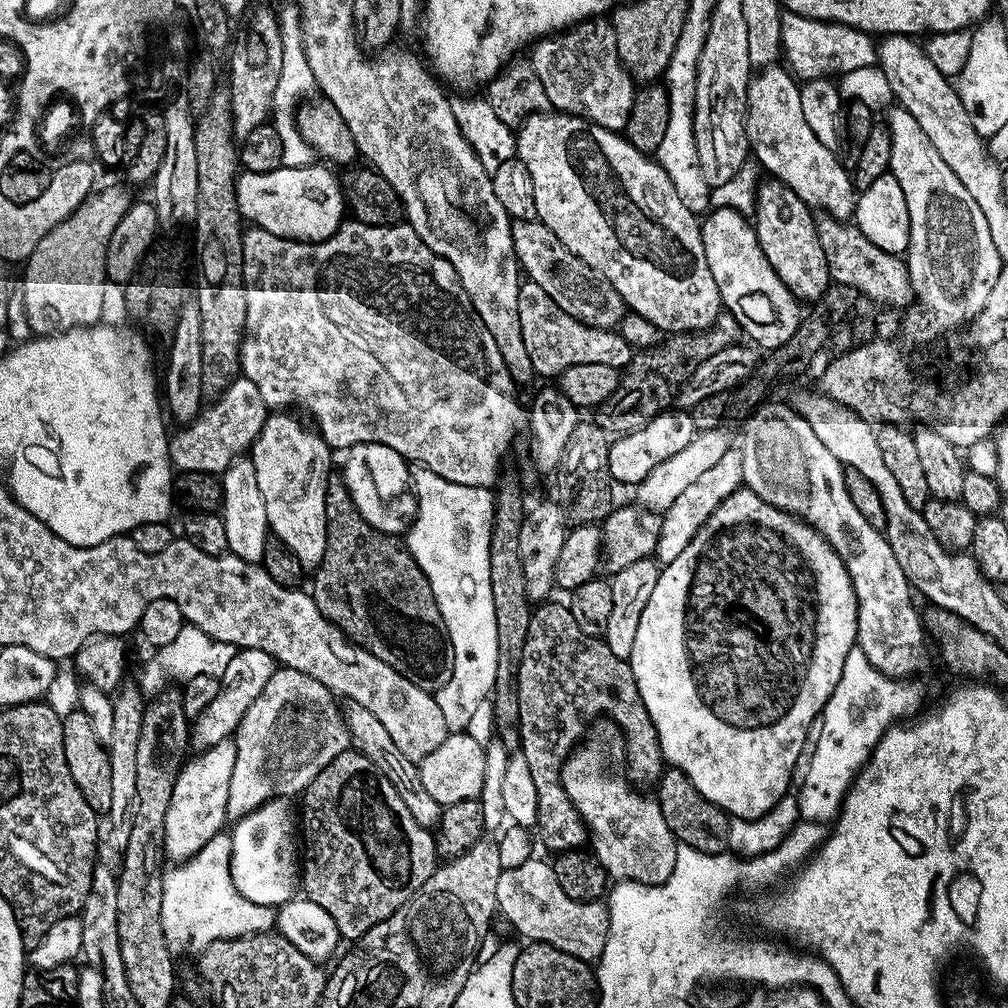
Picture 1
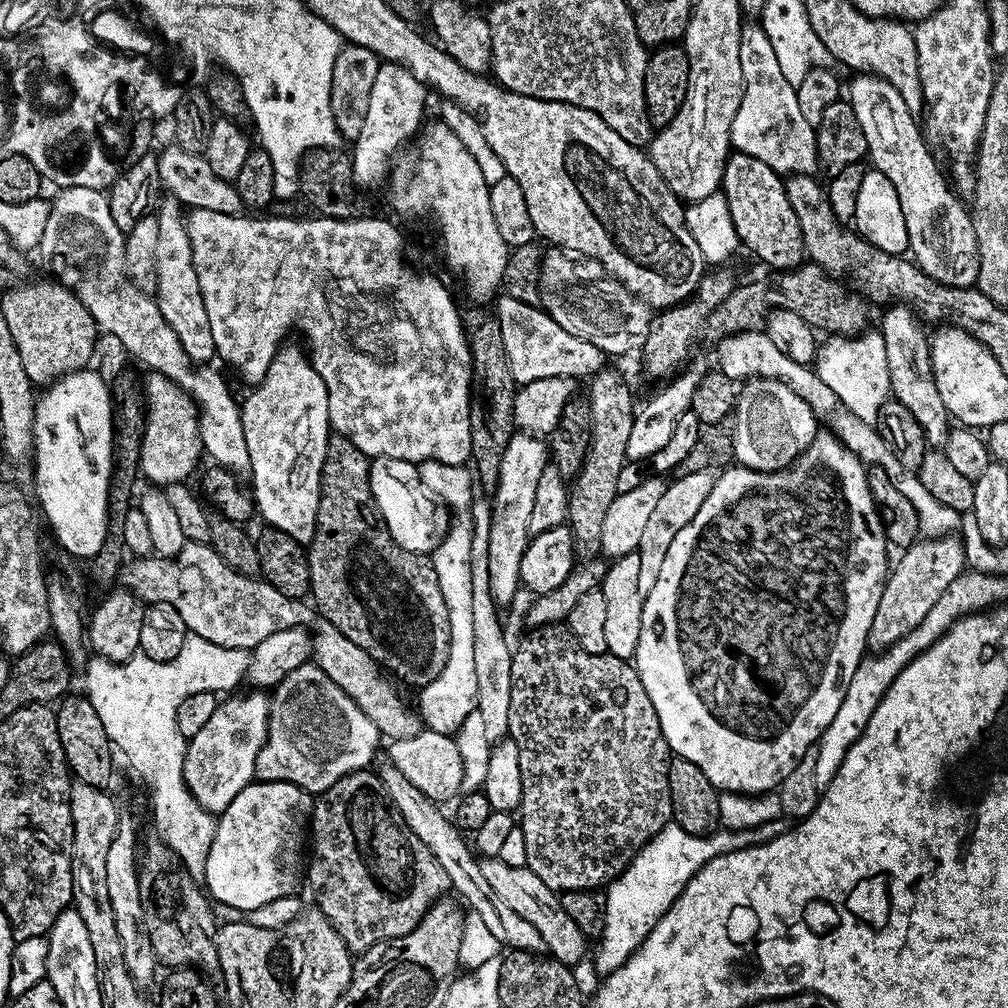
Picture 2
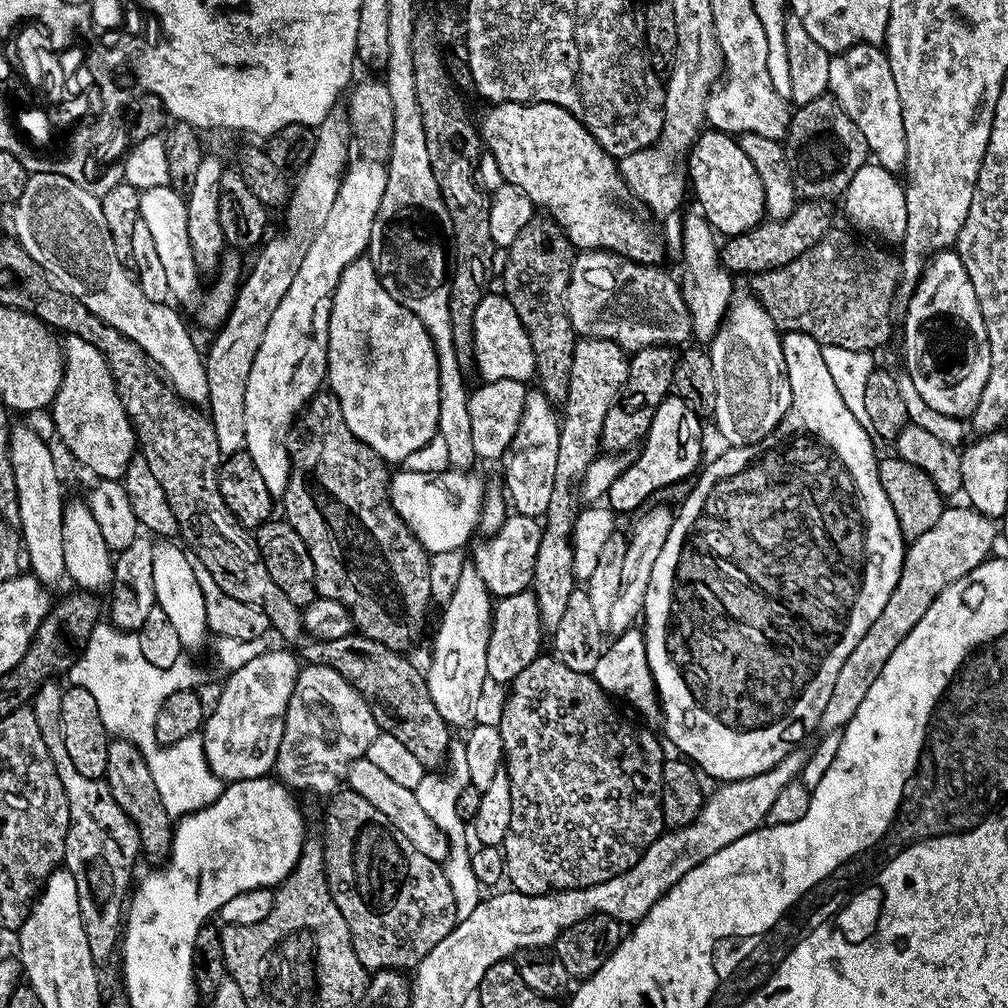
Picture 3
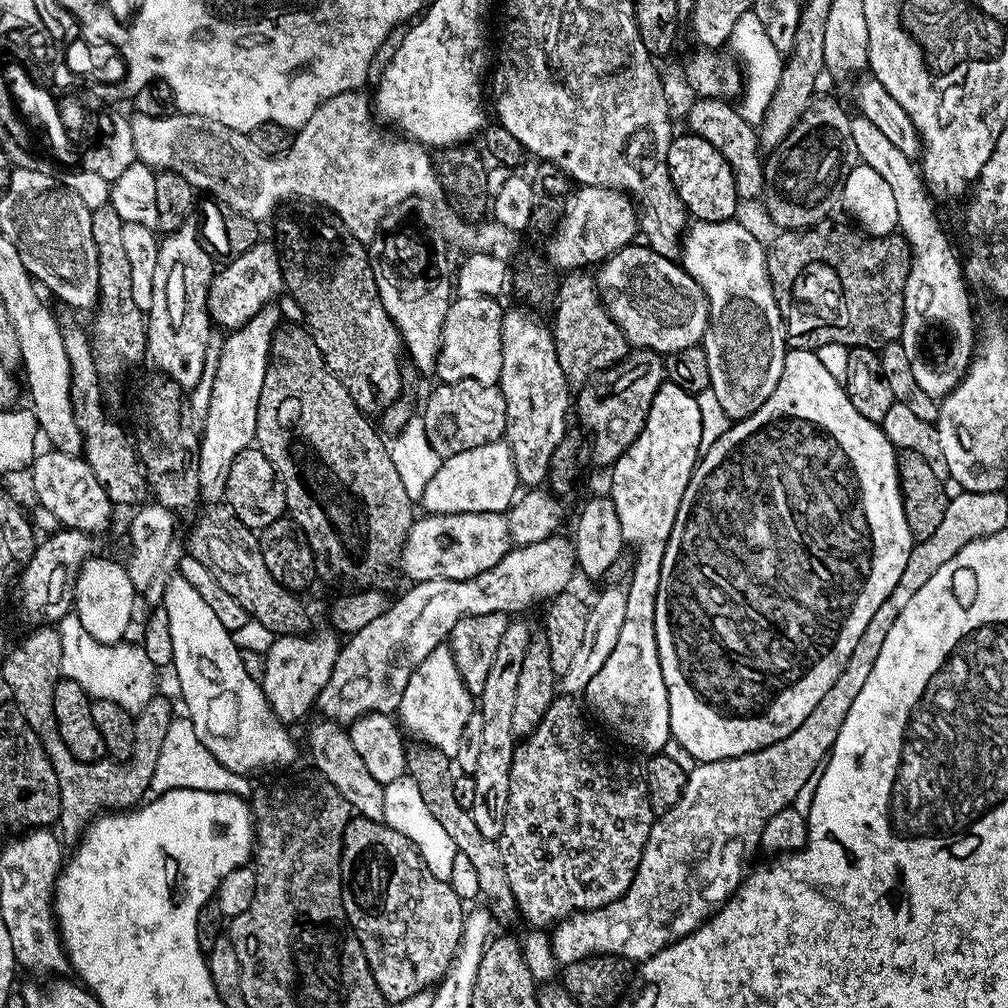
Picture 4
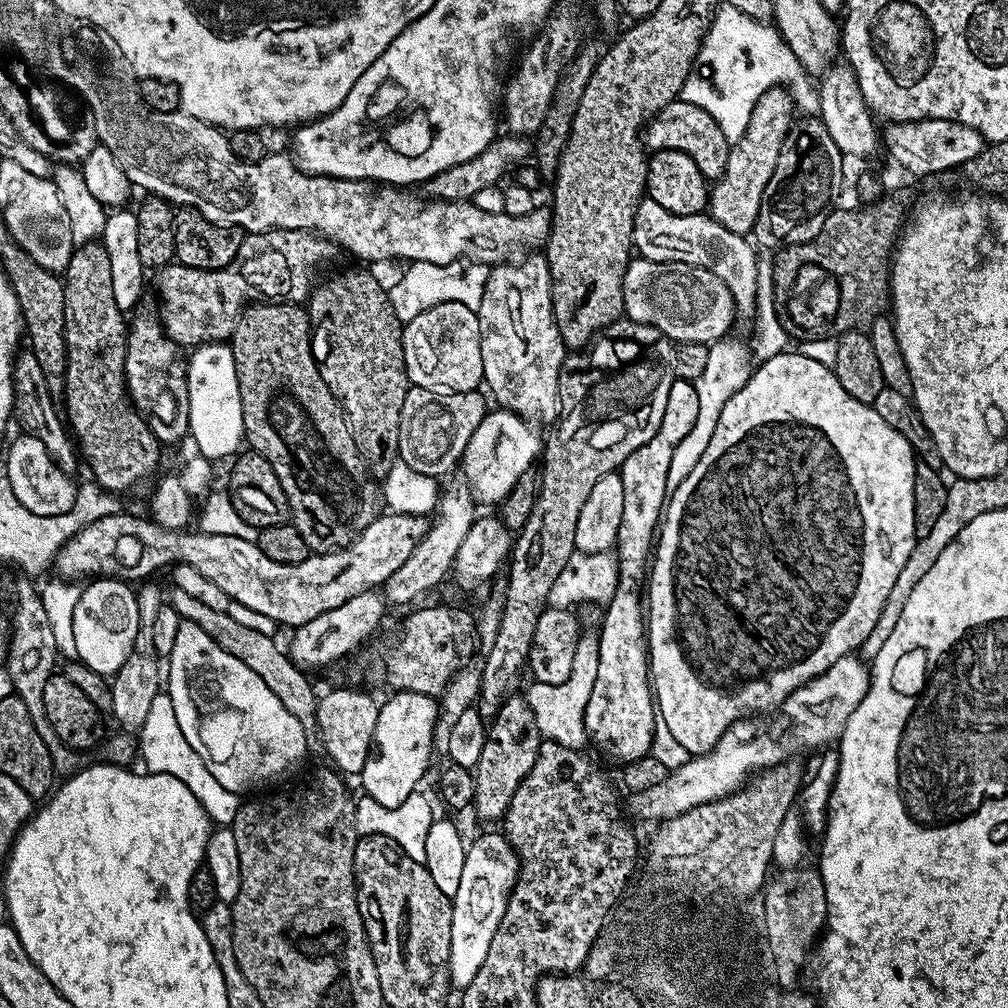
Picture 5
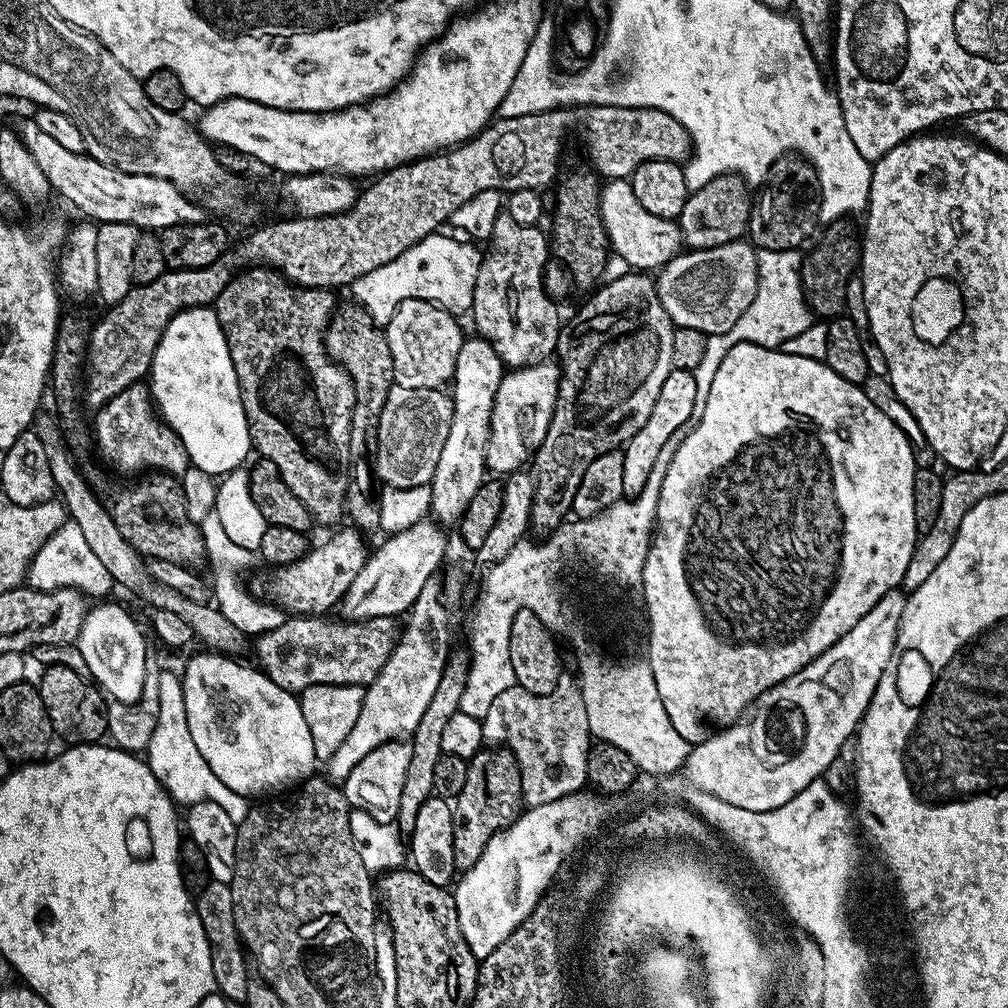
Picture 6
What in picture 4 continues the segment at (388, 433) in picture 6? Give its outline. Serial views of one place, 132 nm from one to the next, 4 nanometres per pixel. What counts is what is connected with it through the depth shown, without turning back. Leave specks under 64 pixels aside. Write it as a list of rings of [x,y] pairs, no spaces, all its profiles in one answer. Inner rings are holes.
[[[459,380],[453,384],[440,382],[437,385],[424,404],[422,419],[427,437],[440,457],[447,458],[489,444],[505,435],[508,427],[506,398],[499,387],[473,380]]]

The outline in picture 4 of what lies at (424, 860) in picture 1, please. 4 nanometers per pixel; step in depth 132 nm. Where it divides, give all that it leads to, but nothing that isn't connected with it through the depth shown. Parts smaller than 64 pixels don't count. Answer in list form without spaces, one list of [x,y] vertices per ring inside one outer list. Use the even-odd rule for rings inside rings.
[[[359,814],[353,815],[349,820],[344,837],[342,838],[342,862],[340,863],[340,877],[342,878],[342,906],[348,915],[348,925],[354,930],[362,950],[366,954],[366,962],[374,974],[374,982],[378,982],[378,990],[382,990],[385,1001],[394,1006],[398,1002],[406,1002],[406,998],[414,998],[419,992],[429,991],[440,983],[453,961],[457,957],[457,949],[463,937],[463,922],[466,913],[465,901],[454,894],[451,884],[441,878],[434,878],[427,869],[426,862],[420,856],[419,851],[411,841],[407,840],[398,830],[394,830],[384,820],[371,820]]]

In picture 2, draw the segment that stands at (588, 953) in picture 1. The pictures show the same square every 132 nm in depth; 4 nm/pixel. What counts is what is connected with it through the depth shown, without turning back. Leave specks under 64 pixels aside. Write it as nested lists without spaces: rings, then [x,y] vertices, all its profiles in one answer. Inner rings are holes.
[[[483,857],[479,861],[479,866],[483,878],[501,895],[502,902],[509,906],[510,910],[514,910],[524,921],[530,922],[538,931],[547,953],[560,964],[575,967],[586,952],[588,940],[575,925],[574,920],[561,909],[559,895],[546,886],[542,878],[530,871],[527,865],[510,867],[499,857]]]

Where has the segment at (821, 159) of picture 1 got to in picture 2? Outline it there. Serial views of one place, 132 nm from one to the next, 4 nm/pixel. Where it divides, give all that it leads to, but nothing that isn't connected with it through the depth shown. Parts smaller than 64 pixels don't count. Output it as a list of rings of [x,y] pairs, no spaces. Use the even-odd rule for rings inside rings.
[[[748,23],[740,30],[744,97],[738,106],[738,114],[734,114],[732,148],[750,154],[750,158],[758,158],[758,162],[766,162],[766,166],[781,174],[815,173],[818,168],[816,128],[806,122],[798,107],[796,88],[786,82],[770,46],[770,38],[766,38],[764,25]]]

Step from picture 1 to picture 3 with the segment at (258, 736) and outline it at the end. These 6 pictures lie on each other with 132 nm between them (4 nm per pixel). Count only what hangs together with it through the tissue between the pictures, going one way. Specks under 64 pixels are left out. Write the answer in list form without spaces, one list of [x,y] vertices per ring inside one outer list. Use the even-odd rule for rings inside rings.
[[[305,663],[296,676],[294,694],[290,694],[290,702],[286,706],[282,742],[276,755],[275,775],[281,784],[292,790],[301,788],[304,792],[335,793],[347,777],[348,766],[367,757],[370,742],[374,742],[374,738],[380,733],[372,707],[365,702],[363,694],[351,682],[342,678],[342,674],[330,670],[330,666]]]

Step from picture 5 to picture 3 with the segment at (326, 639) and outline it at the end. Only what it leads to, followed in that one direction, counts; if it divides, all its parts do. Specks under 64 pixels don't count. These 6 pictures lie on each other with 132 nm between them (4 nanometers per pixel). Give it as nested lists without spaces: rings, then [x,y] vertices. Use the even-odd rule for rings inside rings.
[[[273,647],[267,652],[258,654],[258,658],[253,658],[251,662],[246,662],[246,666],[238,666],[238,670],[227,673],[226,679],[228,681],[224,684],[224,689],[220,692],[220,697],[216,700],[216,705],[211,705],[210,711],[207,713],[204,726],[202,729],[202,735],[204,737],[204,753],[206,754],[206,762],[210,766],[210,770],[216,775],[219,780],[225,782],[231,782],[233,780],[253,780],[259,776],[267,777],[269,773],[275,769],[276,766],[276,755],[278,754],[278,746],[282,742],[282,730],[284,729],[284,719],[286,718],[286,706],[290,702],[290,694],[294,694],[294,682],[296,676],[301,670],[301,665],[298,663],[297,657],[292,656],[283,647]]]

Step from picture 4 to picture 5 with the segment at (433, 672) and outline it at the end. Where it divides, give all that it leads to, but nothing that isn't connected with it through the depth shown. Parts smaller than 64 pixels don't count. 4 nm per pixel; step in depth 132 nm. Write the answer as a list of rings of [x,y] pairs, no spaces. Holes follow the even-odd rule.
[[[397,691],[395,694],[389,695],[388,701],[383,701],[380,704],[380,713],[378,714],[378,726],[376,727],[376,738],[374,741],[374,754],[369,755],[368,761],[364,763],[364,769],[358,774],[358,780],[364,783],[363,791],[374,801],[380,802],[384,807],[393,808],[395,805],[401,804],[410,797],[410,794],[417,791],[418,783],[424,776],[424,771],[428,768],[428,763],[431,762],[432,756],[434,757],[434,737],[436,735],[436,721],[438,719],[438,704],[433,697],[427,696],[424,693]]]

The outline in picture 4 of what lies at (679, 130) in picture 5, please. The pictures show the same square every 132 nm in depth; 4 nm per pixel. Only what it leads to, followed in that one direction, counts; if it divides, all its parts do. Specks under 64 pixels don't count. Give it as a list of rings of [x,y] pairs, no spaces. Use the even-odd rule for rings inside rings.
[[[696,98],[688,108],[687,131],[693,136],[706,138],[730,166],[736,183],[736,194],[741,201],[763,197],[766,192],[766,172],[757,129],[746,118],[742,118],[739,107],[724,98]]]

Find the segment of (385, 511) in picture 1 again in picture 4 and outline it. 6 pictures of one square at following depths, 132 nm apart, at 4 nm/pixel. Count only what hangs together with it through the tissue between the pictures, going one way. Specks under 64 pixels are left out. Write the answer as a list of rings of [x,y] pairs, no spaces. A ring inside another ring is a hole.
[[[495,440],[449,456],[436,469],[434,478],[425,481],[422,488],[424,488],[423,511],[433,516],[467,512],[507,513],[518,496],[512,450],[507,443]]]

